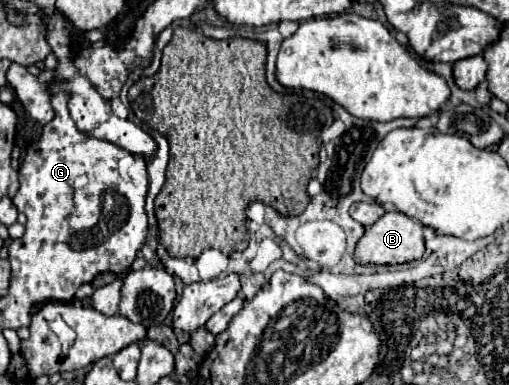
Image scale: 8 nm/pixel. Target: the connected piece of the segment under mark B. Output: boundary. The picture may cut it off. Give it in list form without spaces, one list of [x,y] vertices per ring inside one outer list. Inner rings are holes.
[[[386,212],[380,220],[376,220],[370,228],[366,228],[364,236],[356,244],[354,260],[358,264],[404,264],[420,260],[424,254],[424,238],[422,224],[400,212]]]

